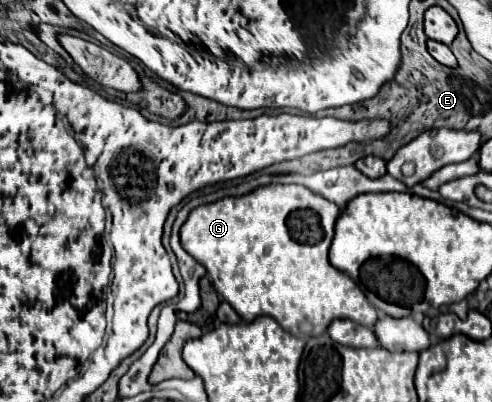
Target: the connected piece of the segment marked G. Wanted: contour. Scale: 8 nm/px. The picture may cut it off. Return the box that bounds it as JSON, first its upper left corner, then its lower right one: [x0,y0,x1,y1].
[179,184,377,338]

